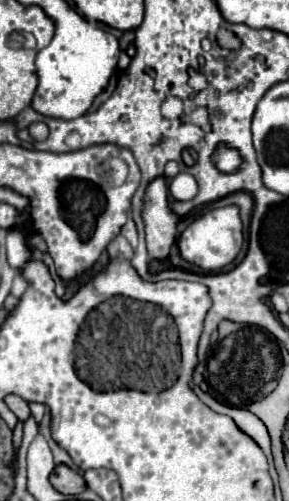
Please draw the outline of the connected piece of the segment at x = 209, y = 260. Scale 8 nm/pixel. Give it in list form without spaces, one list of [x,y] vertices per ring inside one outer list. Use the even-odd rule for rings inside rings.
[[[221,207],[221,209],[205,213],[203,217],[195,219],[181,233],[177,245],[179,245],[179,251],[181,251],[183,259],[187,259],[189,263],[193,263],[193,265],[197,265],[205,271],[215,271],[215,269],[221,269],[225,265],[233,263],[237,253],[241,251],[241,245],[243,245],[239,209],[237,207]]]

